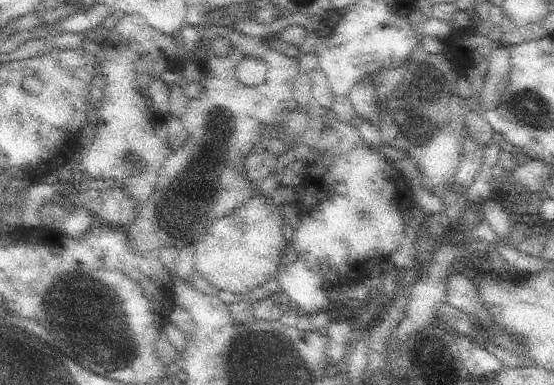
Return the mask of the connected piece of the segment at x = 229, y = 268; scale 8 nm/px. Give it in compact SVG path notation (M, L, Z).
M257 191L253 197L245 203L241 209L236 209L232 214L225 215L217 219L205 232L205 235L195 242L195 263L194 269L201 273L211 285L218 290L231 291L231 293L241 293L249 295L254 289L267 283L280 275L283 266L283 256L291 251L291 244L283 235L283 227L286 224L282 214L282 205L278 198L264 197Z

